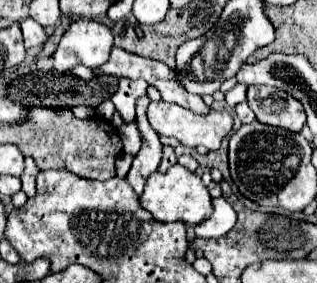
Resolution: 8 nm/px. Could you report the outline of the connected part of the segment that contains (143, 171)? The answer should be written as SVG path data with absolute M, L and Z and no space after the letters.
M145 93L143 97L139 97L139 101L135 103L135 109L137 109L137 125L139 125L139 131L141 131L141 151L135 155L133 159L133 165L131 165L131 171L127 173L127 181L129 185L135 189L137 195L143 193L143 187L145 187L145 181L151 173L157 171L159 163L161 163L161 141L159 141L159 135L153 131L153 127L149 125L149 121L145 119L145 109L147 105L151 103L149 95Z

